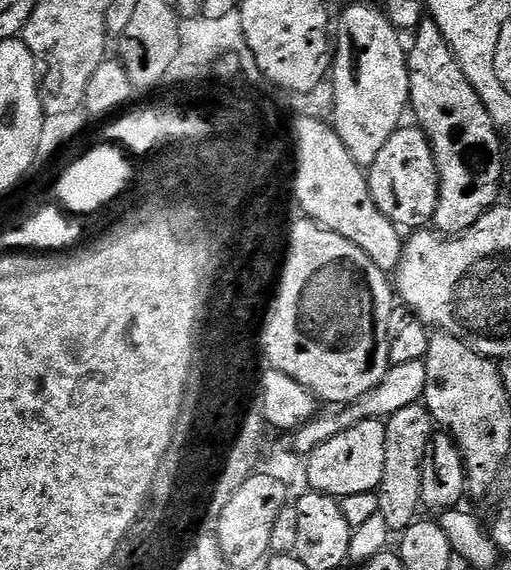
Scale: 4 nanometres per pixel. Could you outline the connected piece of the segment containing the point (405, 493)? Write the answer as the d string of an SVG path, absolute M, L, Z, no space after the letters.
M422 402L405 406L405 410L397 410L397 414L387 417L385 421L385 470L377 491L379 516L385 518L385 526L389 526L393 534L401 534L420 515L423 459L436 428L426 404Z

